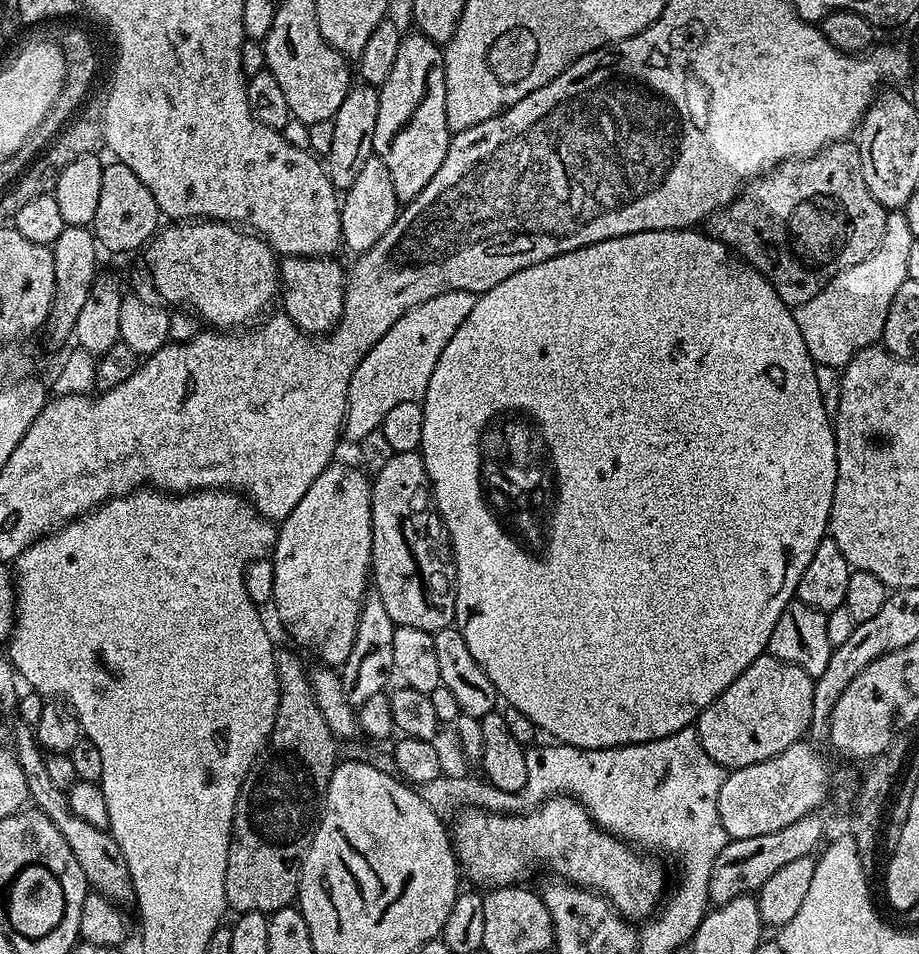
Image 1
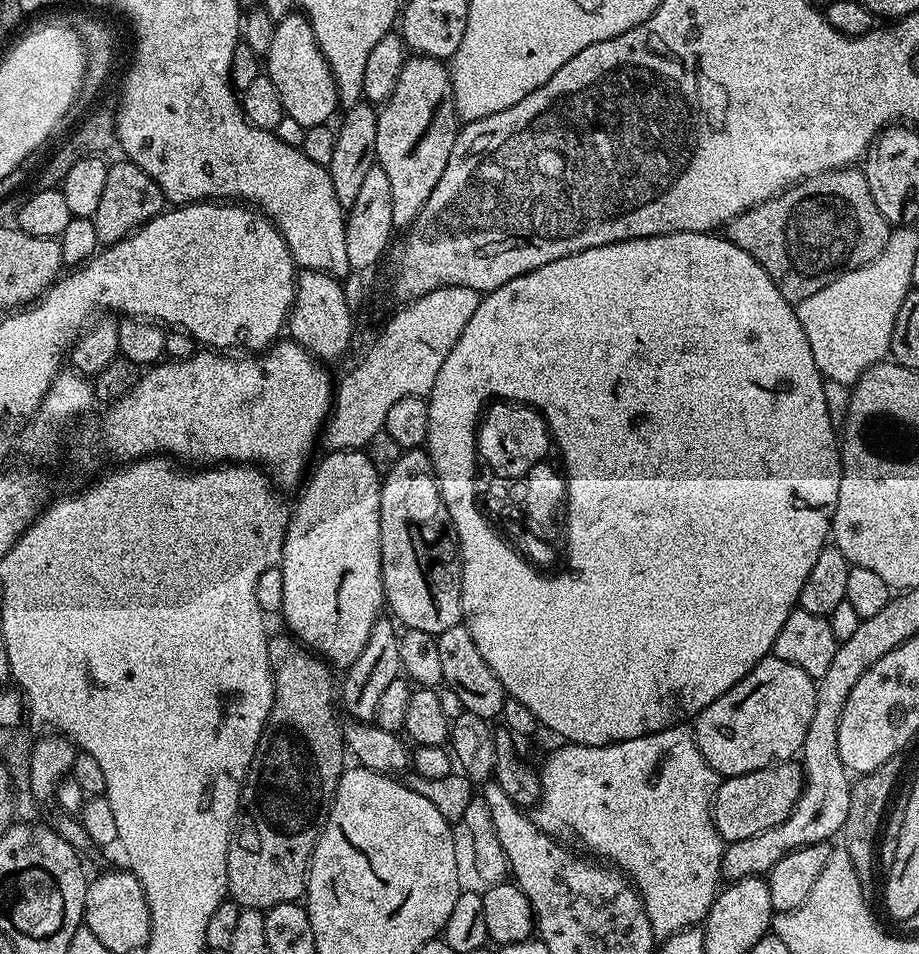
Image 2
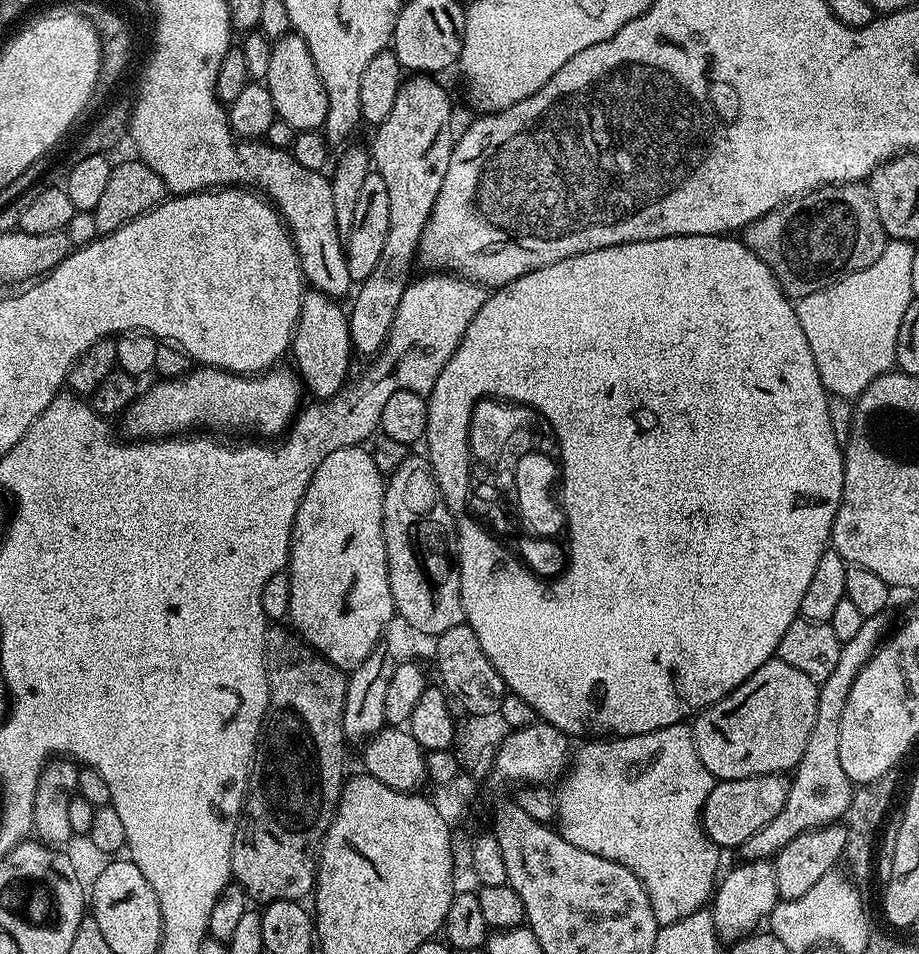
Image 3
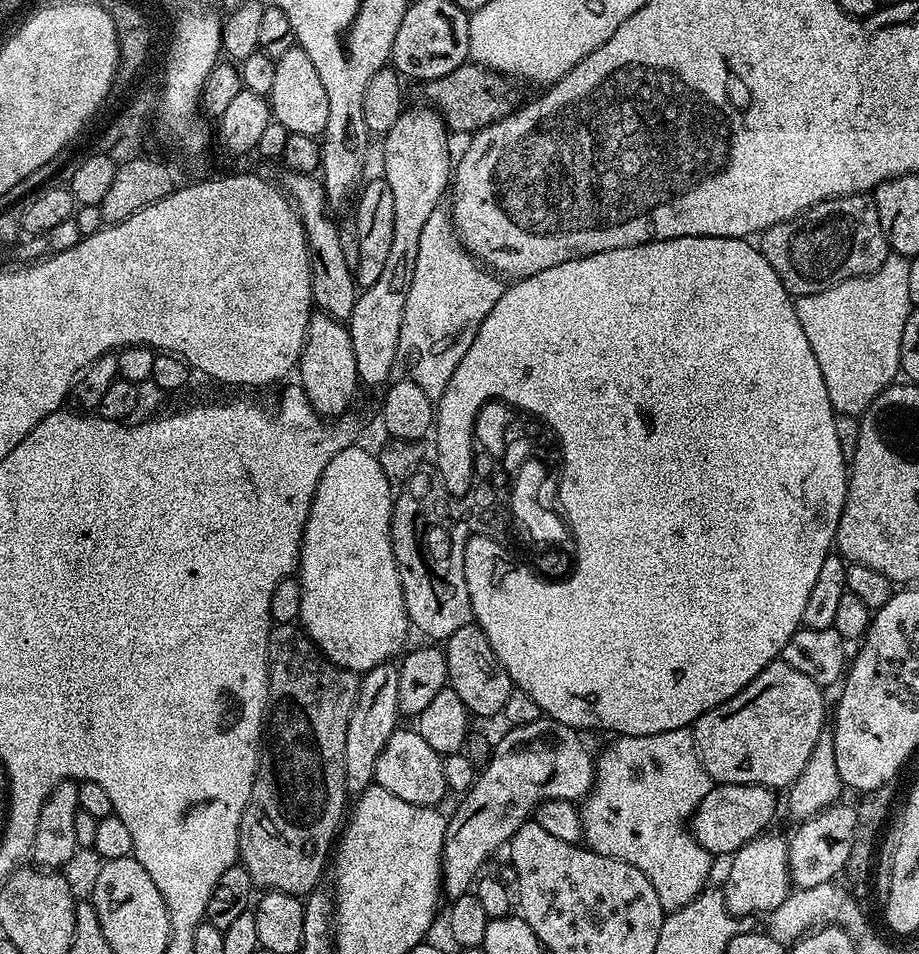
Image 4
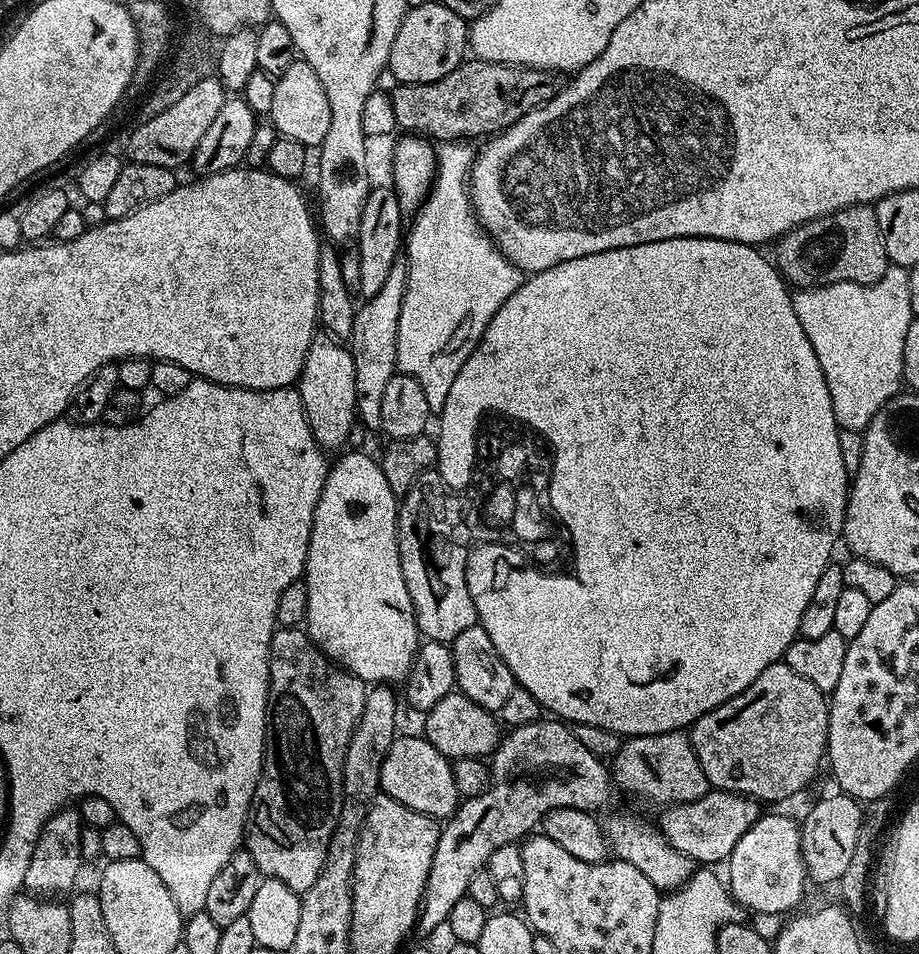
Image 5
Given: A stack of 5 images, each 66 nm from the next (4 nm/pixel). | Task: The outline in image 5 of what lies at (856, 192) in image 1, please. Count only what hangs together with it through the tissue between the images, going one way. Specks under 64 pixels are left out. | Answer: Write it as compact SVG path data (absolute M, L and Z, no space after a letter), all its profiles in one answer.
M855 204L829 216L814 218L780 237L775 241L775 248L775 267L780 269L787 283L797 289L821 288L838 282L873 284L890 267L878 230L876 210L870 204Z

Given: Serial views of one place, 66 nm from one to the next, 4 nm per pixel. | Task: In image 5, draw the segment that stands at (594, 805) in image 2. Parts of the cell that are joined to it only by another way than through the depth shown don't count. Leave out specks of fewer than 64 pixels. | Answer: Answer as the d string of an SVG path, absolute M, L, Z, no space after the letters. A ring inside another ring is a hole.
M684 730L625 739L611 757L610 775L619 791L621 788L624 792L633 792L659 806L689 804L710 791L706 774L694 754L692 737ZM620 812L617 816L610 817L608 821L605 819L602 827L604 837L608 839L611 855L615 859L630 862L630 866L635 866L637 870L642 870L642 874L646 874L646 878L650 878L650 882L654 882L654 886L660 889L661 893L667 894L681 888L692 877L694 871L692 859L674 850L653 821L651 824L640 816Z

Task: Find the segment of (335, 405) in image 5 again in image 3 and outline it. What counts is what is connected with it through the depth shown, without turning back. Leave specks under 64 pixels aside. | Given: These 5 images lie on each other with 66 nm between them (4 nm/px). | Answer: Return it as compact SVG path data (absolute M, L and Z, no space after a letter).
M315 290L305 291L302 310L298 314L296 333L292 335L291 355L296 355L295 371L303 387L313 392L317 401L323 402L337 396L349 379L348 367L354 356L352 335L348 329L348 312L340 309L333 297Z

